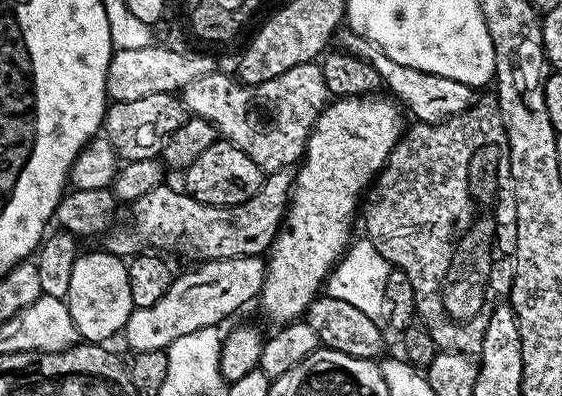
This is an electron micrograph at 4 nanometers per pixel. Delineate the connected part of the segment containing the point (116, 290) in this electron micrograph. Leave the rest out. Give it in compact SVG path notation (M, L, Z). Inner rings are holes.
M106 250L76 255L66 301L69 314L84 341L92 344L111 342L107 340L122 333L136 309L133 294L129 294L127 264Z

